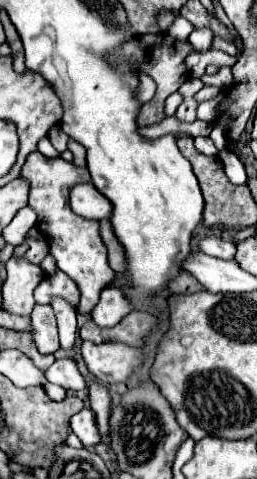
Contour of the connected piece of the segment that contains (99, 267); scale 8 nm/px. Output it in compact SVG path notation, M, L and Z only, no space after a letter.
M32 152L22 168L22 178L30 182L30 206L38 214L38 230L44 238L48 238L50 254L56 258L58 268L66 272L80 288L80 302L76 312L78 314L90 314L92 308L98 304L102 288L114 282L116 272L108 264L106 246L100 238L100 224L96 220L86 220L72 212L68 200L70 200L70 188L78 180L90 182L88 168L76 168L72 162L56 158L46 158L40 152Z

